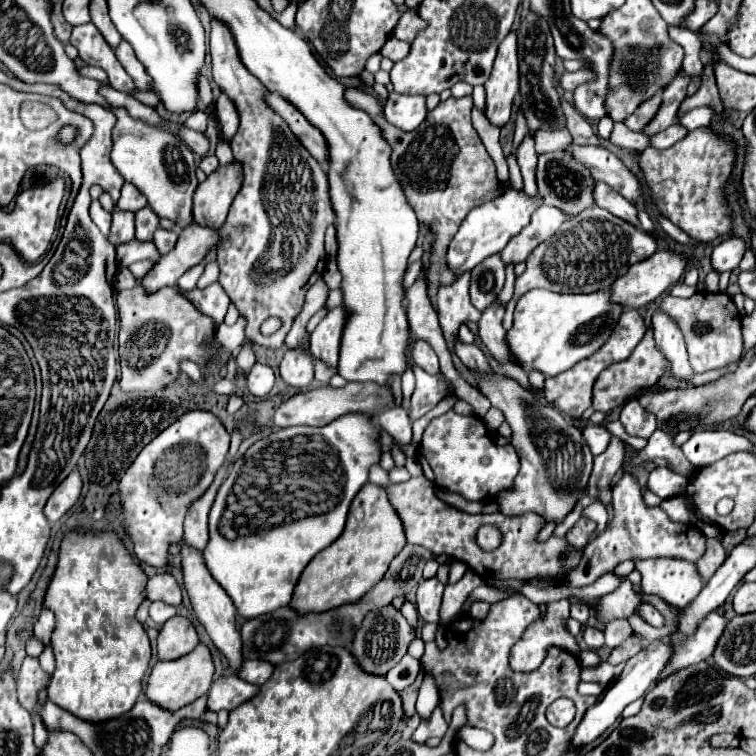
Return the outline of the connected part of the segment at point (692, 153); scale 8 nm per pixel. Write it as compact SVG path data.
M697 128L667 150L647 148L641 154L639 166L649 188L653 190L653 198L661 214L683 228L689 236L701 242L711 242L719 236L729 234L731 230L731 218L729 208L723 202L723 190L725 182L731 176L733 160L733 140L715 134L711 128Z

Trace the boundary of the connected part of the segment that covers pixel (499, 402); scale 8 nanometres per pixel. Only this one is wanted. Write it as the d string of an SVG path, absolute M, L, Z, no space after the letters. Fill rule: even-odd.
M501 374L481 380L481 392L491 400L495 408L503 412L509 426L513 426L511 444L521 458L521 470L515 478L515 486L509 492L497 494L497 502L503 514L525 514L537 512L545 520L561 522L583 496L587 488L593 454L575 426L571 426L563 414L549 404L541 404L529 390L521 388L515 380ZM513 422L513 424L511 424Z

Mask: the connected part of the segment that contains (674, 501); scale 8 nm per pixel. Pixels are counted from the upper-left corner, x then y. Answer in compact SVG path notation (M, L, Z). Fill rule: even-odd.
M683 495L663 500L660 506L671 520L689 522L689 512L687 512L687 503Z

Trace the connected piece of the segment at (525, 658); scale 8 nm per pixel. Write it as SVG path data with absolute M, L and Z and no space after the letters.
M565 598L561 602L549 602L545 614L537 618L523 634L523 638L513 646L509 664L517 672L531 672L541 666L543 656L551 646L579 654L581 648L575 642L575 636L567 630L565 622L569 620L571 602Z

